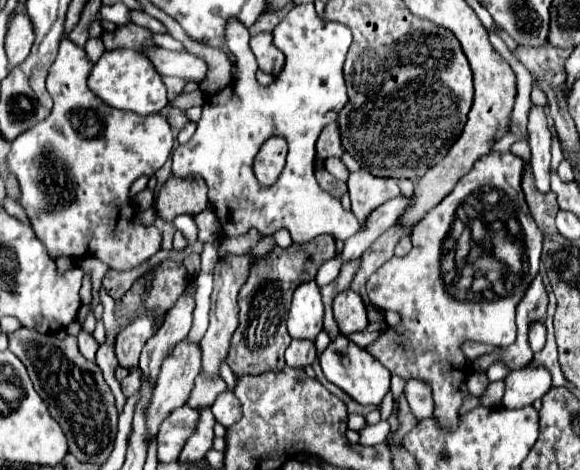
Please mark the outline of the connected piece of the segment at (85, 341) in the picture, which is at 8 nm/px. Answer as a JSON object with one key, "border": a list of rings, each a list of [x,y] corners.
{"border":[[[81,330],[77,338],[79,338],[79,350],[81,350],[81,354],[83,354],[87,360],[95,360],[95,352],[97,352],[97,348],[99,348],[99,344],[95,342],[95,338],[93,338],[91,334],[87,334],[85,330]]]}

